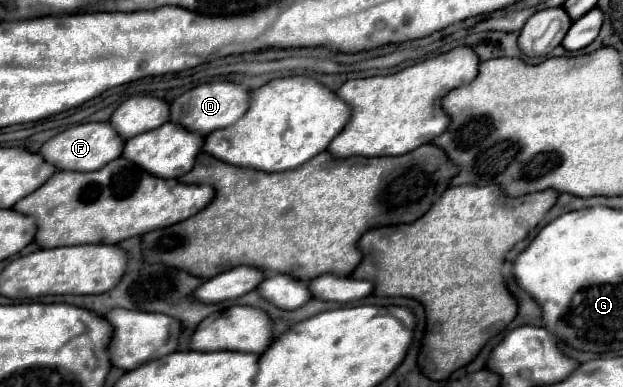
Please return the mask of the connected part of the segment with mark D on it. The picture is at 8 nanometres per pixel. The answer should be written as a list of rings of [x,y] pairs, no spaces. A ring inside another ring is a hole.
[[[210,82],[178,96],[170,104],[170,122],[186,128],[188,132],[198,132],[202,136],[208,136],[208,132],[214,132],[216,128],[226,128],[228,124],[240,120],[240,116],[244,116],[244,112],[248,110],[248,104],[250,104],[250,92],[244,86],[232,82]]]

